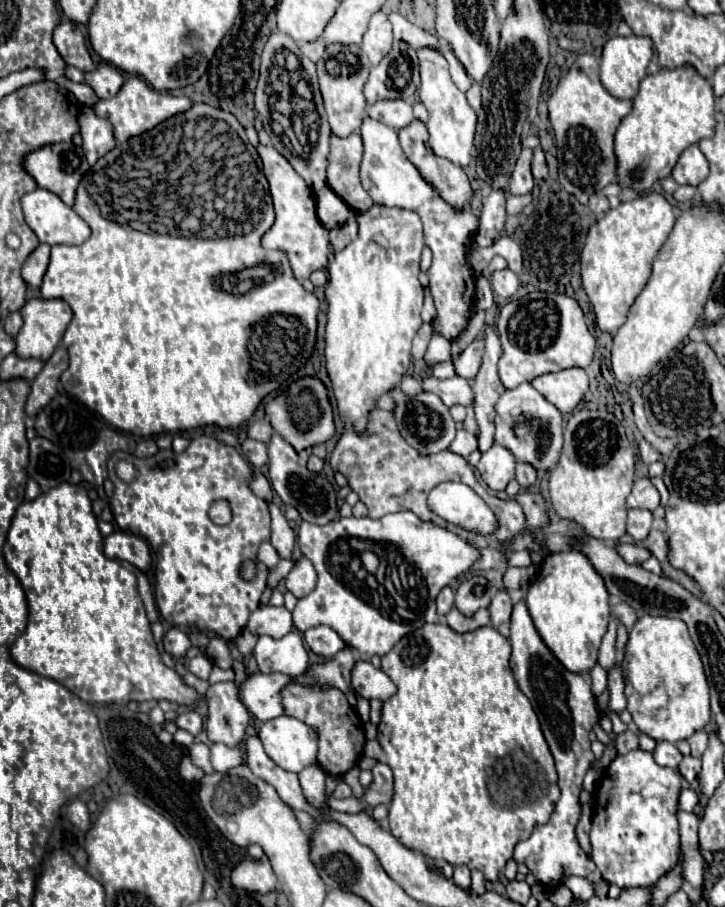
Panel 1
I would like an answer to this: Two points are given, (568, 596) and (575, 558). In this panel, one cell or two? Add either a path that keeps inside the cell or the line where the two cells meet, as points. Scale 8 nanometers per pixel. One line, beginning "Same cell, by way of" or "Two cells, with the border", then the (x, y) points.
Same cell, by way of (565, 582)

